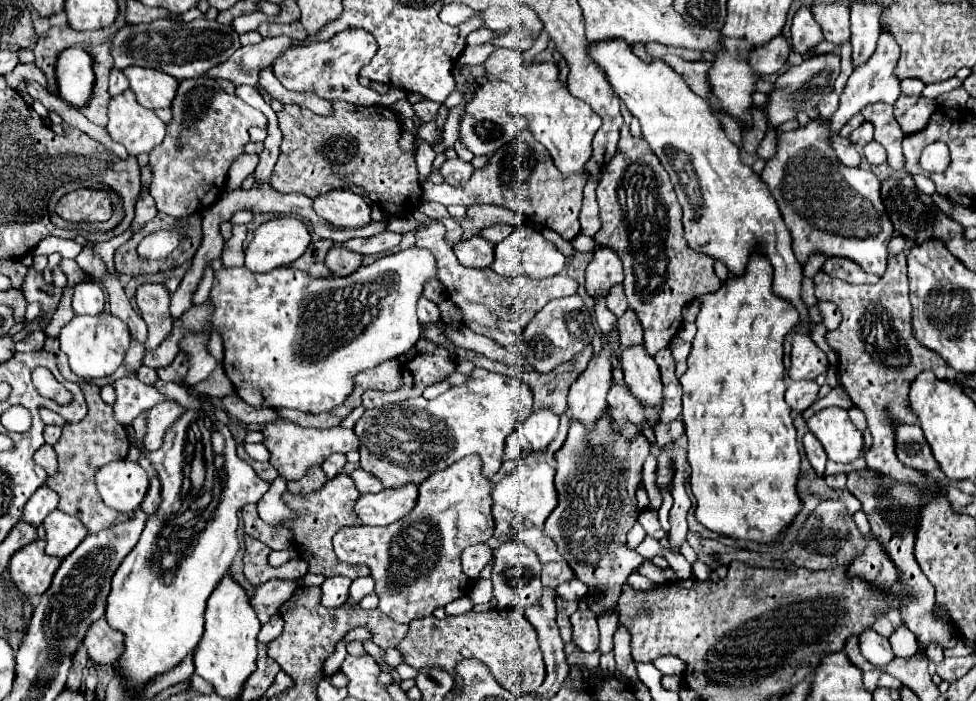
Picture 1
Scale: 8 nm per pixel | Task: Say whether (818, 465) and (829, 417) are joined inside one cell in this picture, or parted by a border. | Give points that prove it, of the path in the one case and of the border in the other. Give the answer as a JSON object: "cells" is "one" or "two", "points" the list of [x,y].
{"cells":"two","points":[[809,431],[822,443],[827,460]]}

